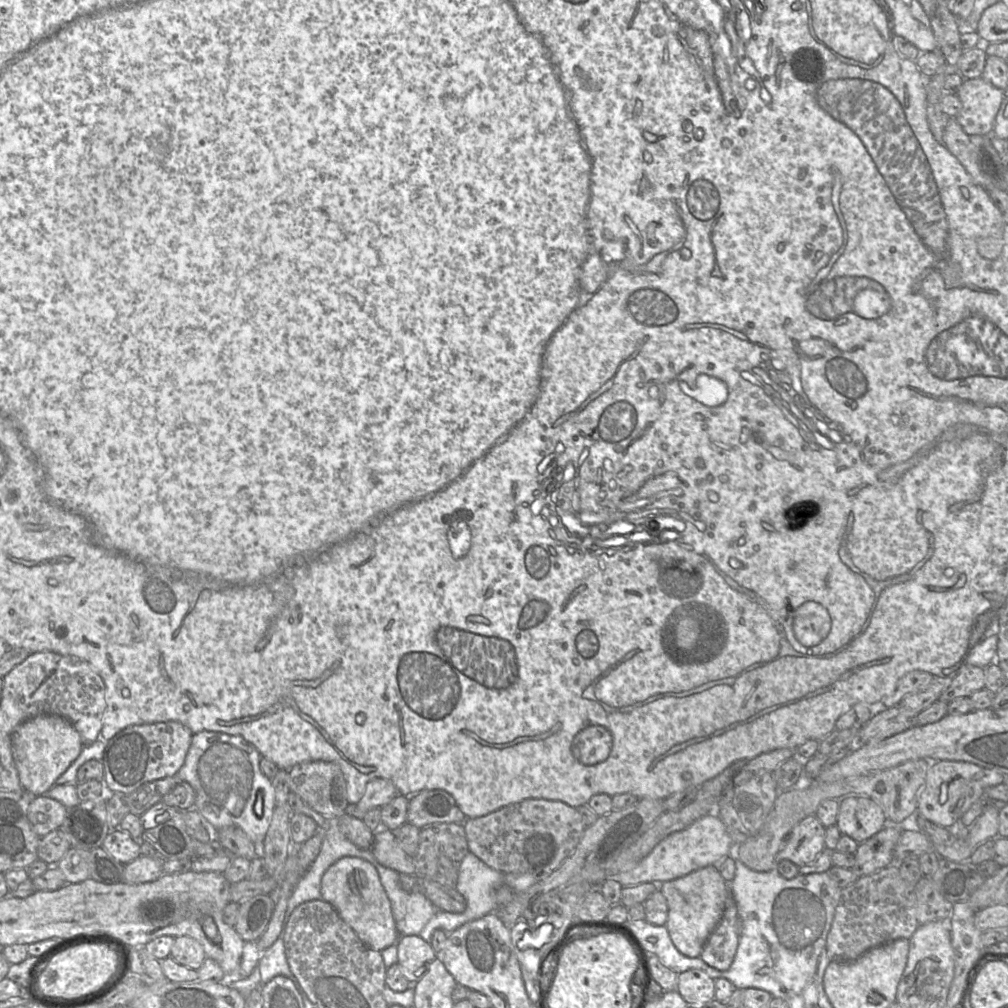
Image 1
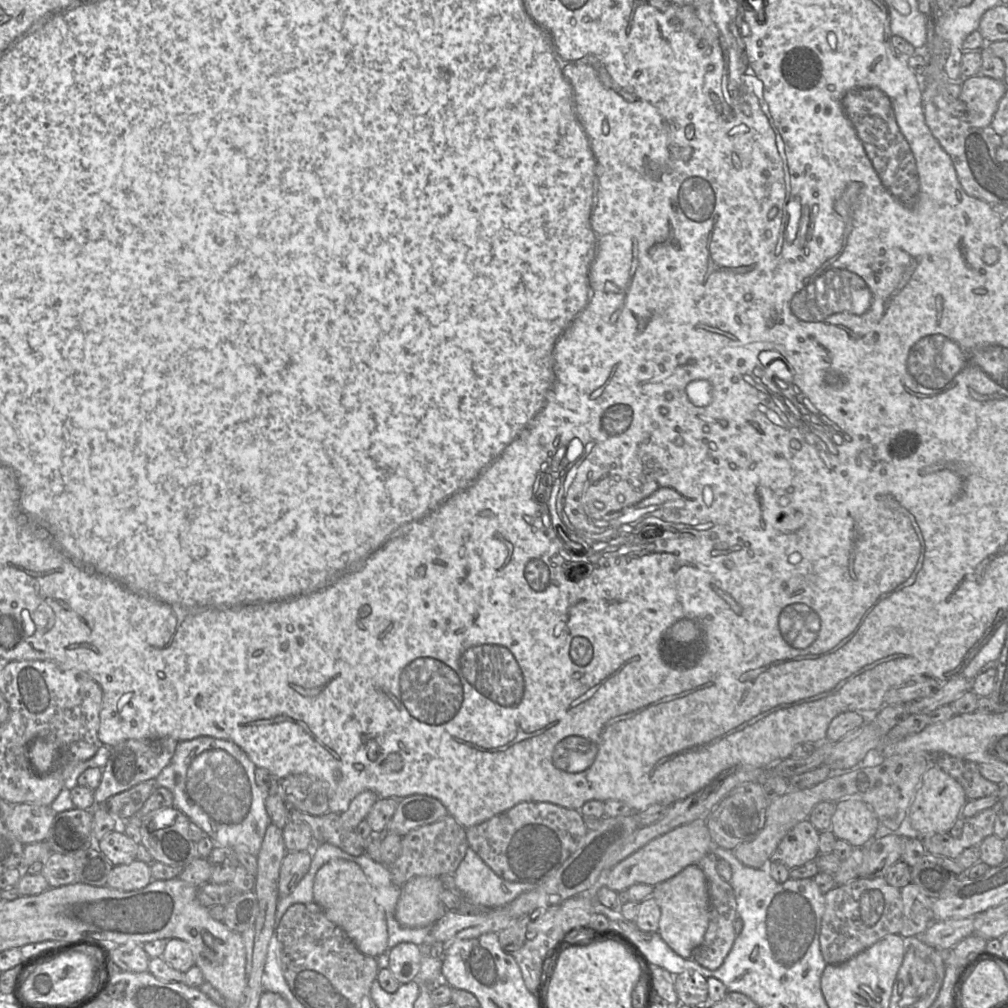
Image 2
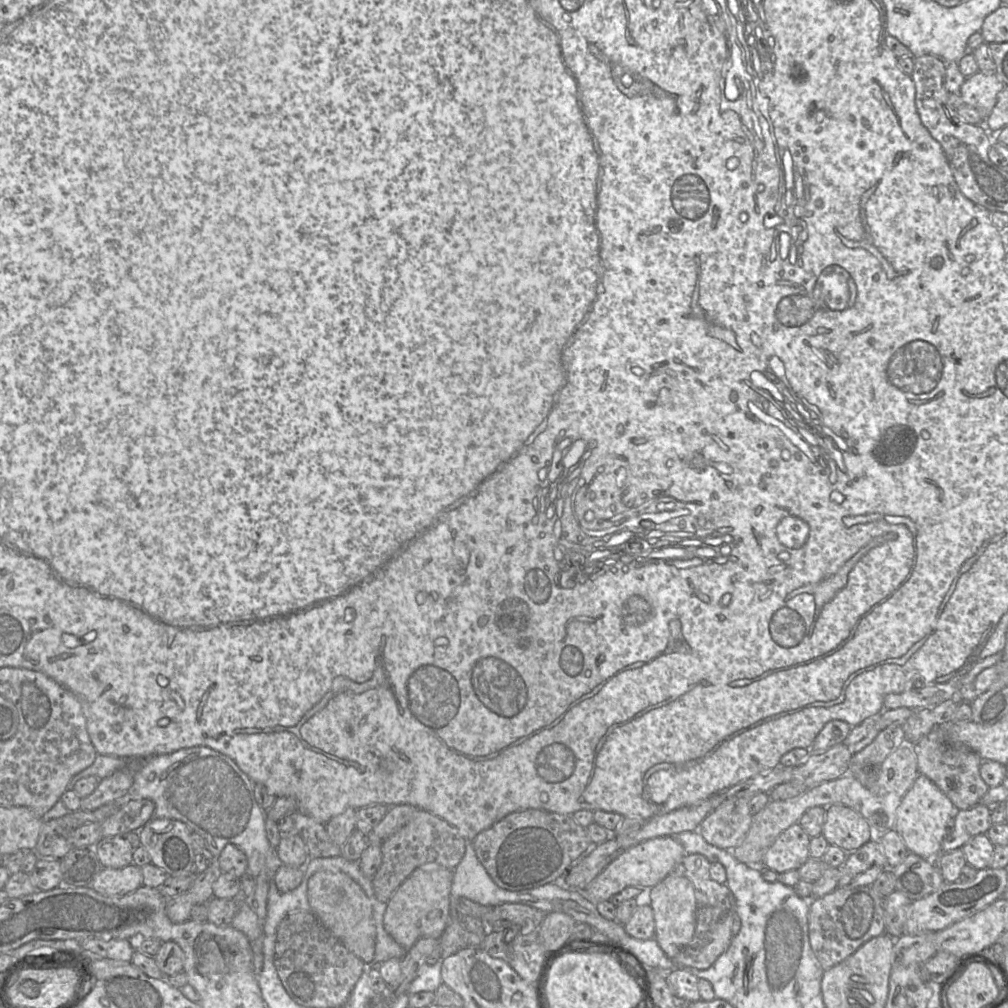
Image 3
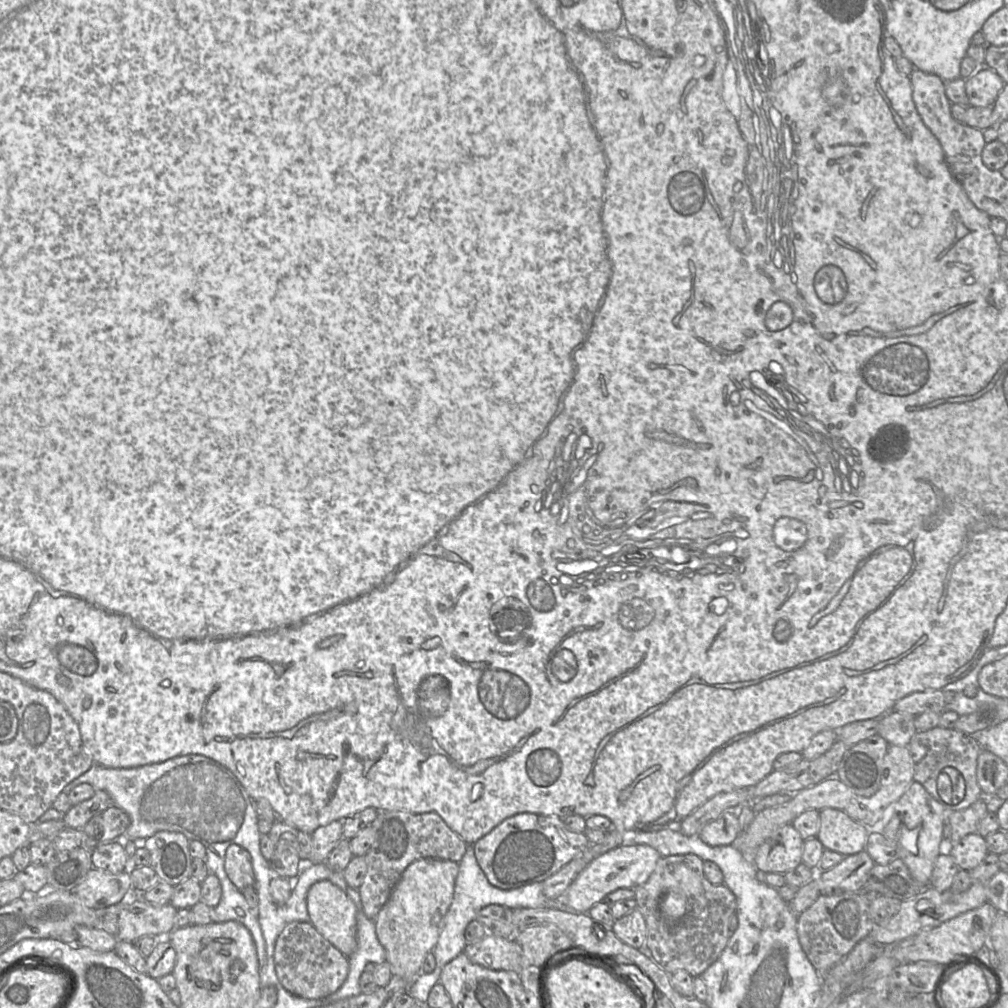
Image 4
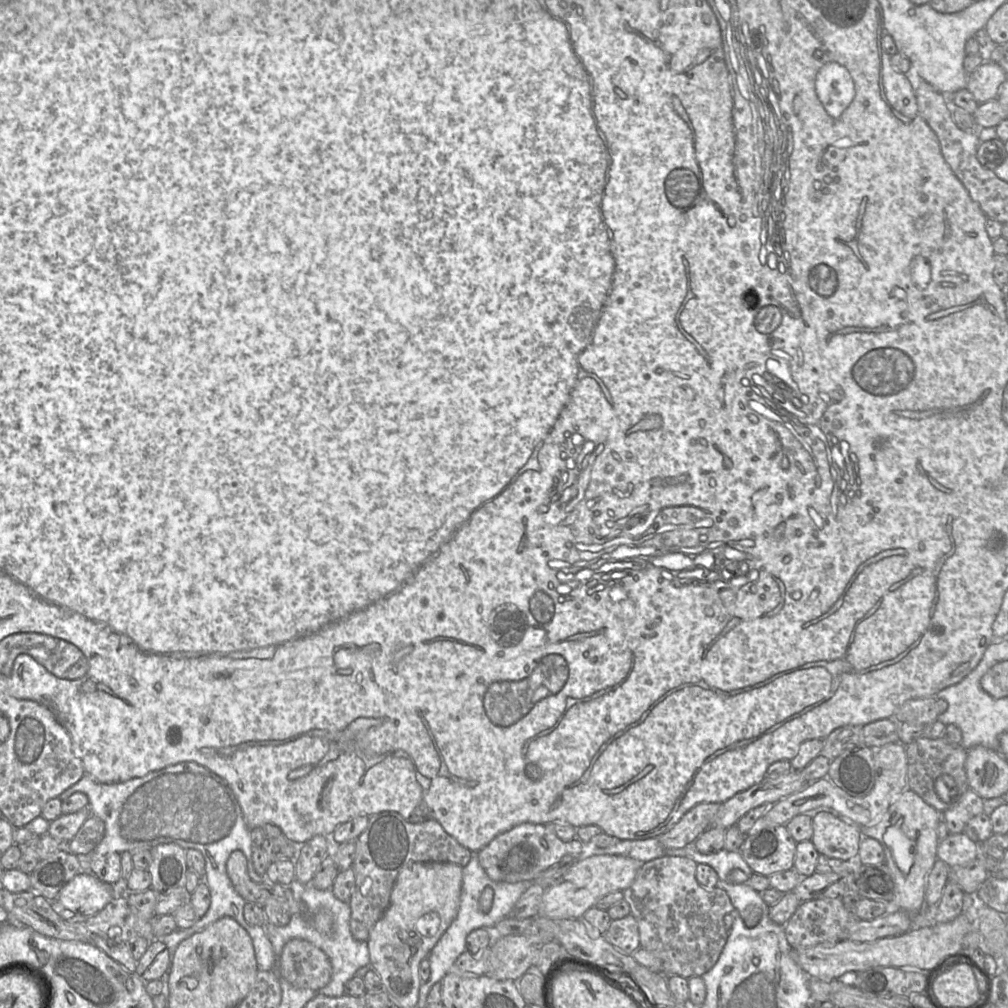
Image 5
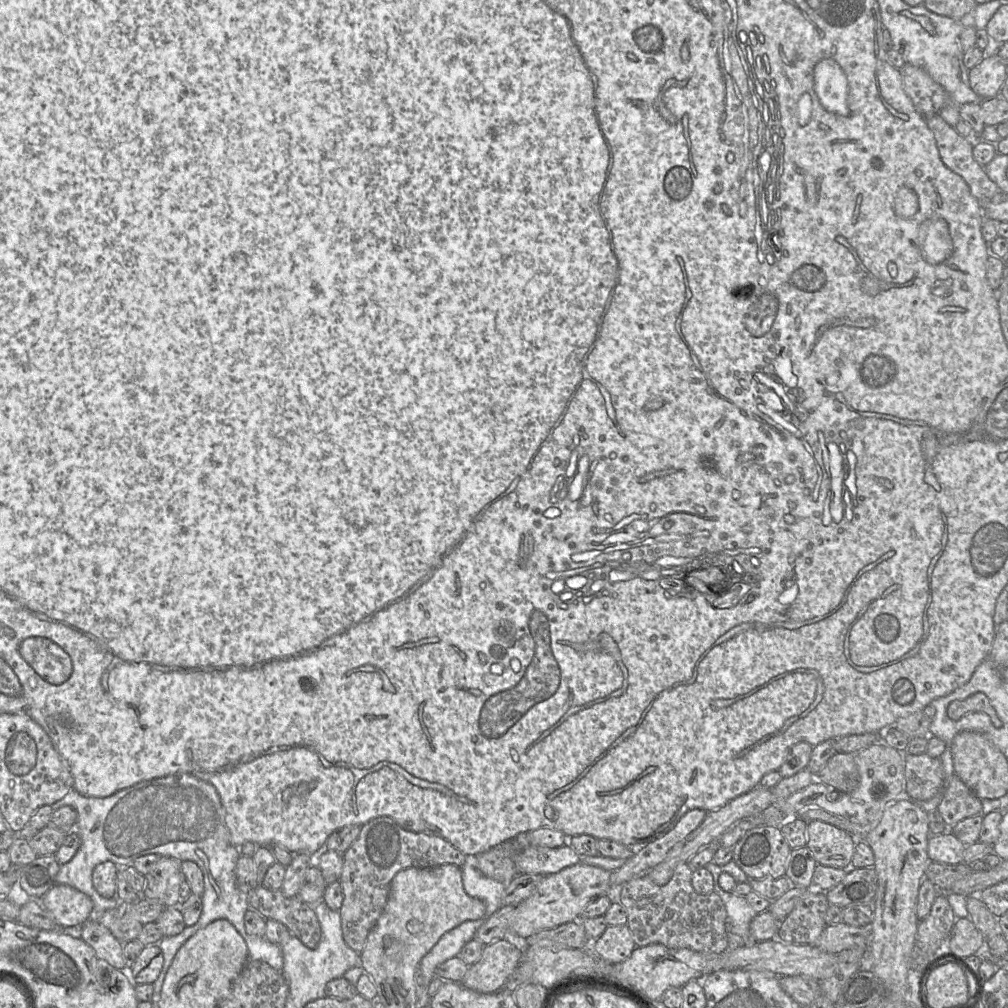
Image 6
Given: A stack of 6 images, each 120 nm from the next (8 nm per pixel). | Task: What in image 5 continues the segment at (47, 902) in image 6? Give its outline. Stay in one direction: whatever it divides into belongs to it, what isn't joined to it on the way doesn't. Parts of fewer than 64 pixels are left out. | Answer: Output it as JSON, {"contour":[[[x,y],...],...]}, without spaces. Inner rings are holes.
{"contour":[[[79,873],[61,889],[55,903],[61,911],[71,916],[92,916],[114,897],[127,893],[123,880],[111,885],[102,882],[93,873]]]}

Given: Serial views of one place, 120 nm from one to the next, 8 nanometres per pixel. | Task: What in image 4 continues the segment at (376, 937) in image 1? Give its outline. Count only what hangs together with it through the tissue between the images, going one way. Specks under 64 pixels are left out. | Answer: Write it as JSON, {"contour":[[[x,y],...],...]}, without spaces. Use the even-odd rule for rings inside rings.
{"contour":[[[329,880],[314,883],[307,893],[310,922],[333,946],[349,957],[357,948],[357,909],[348,895]]]}

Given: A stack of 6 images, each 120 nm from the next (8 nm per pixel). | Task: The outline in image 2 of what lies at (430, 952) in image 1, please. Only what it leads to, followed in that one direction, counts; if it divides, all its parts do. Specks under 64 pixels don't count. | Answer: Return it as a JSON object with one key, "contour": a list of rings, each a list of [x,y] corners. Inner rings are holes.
{"contour":[[[400,943],[389,950],[388,969],[400,984],[405,984],[416,977],[421,960],[420,946],[413,943]]]}

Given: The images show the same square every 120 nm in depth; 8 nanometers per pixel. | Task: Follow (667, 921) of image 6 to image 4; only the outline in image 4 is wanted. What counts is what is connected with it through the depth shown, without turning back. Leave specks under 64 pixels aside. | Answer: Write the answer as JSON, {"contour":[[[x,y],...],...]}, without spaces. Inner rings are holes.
{"contour":[[[696,854],[661,856],[647,881],[632,888],[635,889],[636,909],[642,913],[646,922],[647,938],[644,950],[670,975],[677,970],[685,970],[693,977],[700,976],[719,958],[732,934],[729,920],[737,911],[736,896],[725,884],[712,884],[704,874],[703,864],[704,861]],[[670,891],[681,893],[687,898],[686,913],[675,926],[668,926],[659,911],[662,896]]]}

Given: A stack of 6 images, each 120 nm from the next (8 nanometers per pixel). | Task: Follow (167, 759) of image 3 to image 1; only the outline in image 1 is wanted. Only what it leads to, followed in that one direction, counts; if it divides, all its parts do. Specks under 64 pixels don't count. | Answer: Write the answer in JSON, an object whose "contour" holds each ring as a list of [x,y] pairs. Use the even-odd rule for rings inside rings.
{"contour":[[[201,731],[192,735],[191,744],[184,764],[176,774],[179,782],[189,783],[195,791],[194,809],[207,820],[216,830],[235,826],[239,827],[249,839],[260,847],[265,839],[272,815],[276,807],[275,791],[272,781],[260,770],[262,756],[258,750],[243,737],[222,732]],[[258,796],[262,798],[263,814],[258,817],[254,813],[254,805]]]}

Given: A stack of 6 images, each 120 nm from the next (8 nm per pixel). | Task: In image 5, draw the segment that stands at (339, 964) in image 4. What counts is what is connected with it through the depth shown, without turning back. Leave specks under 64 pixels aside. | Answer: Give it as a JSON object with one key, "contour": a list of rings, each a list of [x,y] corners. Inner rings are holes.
{"contour":[[[294,938],[284,945],[279,965],[281,976],[297,988],[319,990],[332,976],[328,956],[303,939]]]}

